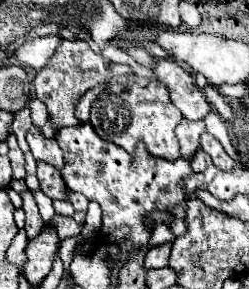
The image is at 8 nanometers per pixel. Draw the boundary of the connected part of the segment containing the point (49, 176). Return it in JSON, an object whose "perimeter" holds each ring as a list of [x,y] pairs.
{"perimeter":[[[39,161],[37,163],[37,179],[41,183],[41,191],[49,199],[65,199],[67,197],[67,187],[65,187],[65,181],[61,177],[61,171],[55,169],[53,165]]]}

